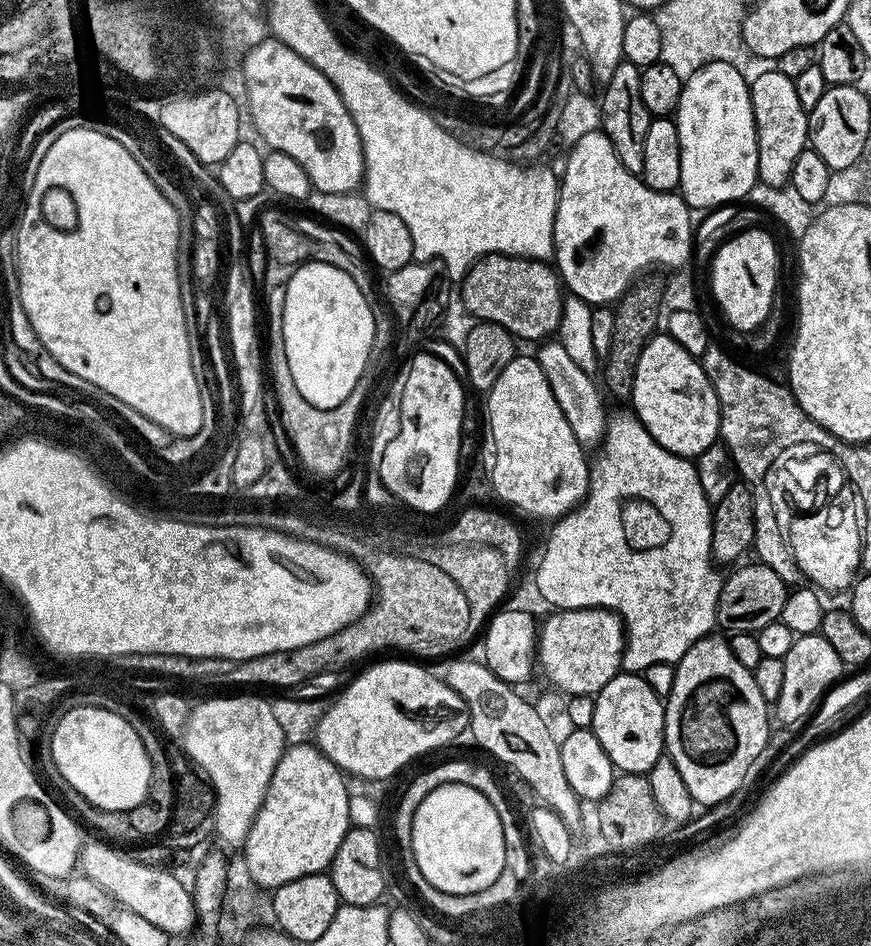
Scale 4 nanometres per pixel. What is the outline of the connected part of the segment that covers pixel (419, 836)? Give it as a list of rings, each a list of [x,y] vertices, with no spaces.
[[[443,784],[426,798],[414,814],[412,849],[416,871],[446,894],[474,894],[486,890],[506,871],[506,842],[498,810],[469,784]]]

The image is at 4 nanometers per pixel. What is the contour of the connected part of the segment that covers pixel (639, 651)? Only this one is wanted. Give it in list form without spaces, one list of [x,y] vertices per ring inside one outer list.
[[[614,411],[607,417],[605,434],[602,443],[604,453],[600,461],[593,463],[588,477],[588,494],[579,508],[572,509],[566,516],[560,517],[551,525],[552,533],[544,544],[544,553],[540,556],[540,569],[536,572],[536,588],[540,596],[556,610],[569,608],[609,608],[624,622],[624,663],[623,671],[628,674],[642,674],[646,666],[654,666],[654,662],[666,662],[675,665],[702,637],[709,635],[717,627],[716,607],[722,583],[722,572],[712,559],[712,509],[713,505],[702,490],[702,482],[698,482],[695,463],[691,459],[675,456],[666,450],[646,430],[639,418],[631,411]]]

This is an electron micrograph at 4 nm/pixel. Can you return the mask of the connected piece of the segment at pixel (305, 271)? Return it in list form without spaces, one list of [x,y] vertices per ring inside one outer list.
[[[301,264],[288,280],[285,290],[284,310],[278,323],[278,329],[280,329],[278,336],[285,342],[286,362],[290,362],[290,378],[294,378],[294,386],[298,386],[298,394],[302,394],[302,398],[306,398],[306,402],[310,402],[314,408],[336,408],[342,402],[346,402],[346,398],[351,392],[357,391],[359,384],[356,383],[363,378],[364,371],[368,368],[368,360],[373,359],[372,344],[376,333],[376,312],[368,304],[371,304],[369,297],[364,296],[362,290],[358,290],[354,278],[350,278],[350,274],[346,274],[329,264]]]

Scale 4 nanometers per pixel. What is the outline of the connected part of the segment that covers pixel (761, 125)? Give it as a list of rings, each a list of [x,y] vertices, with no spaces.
[[[767,72],[762,78],[754,78],[750,82],[750,91],[758,142],[757,179],[775,188],[785,187],[791,181],[798,154],[809,147],[808,112],[802,102],[798,102],[795,79],[781,72]]]

